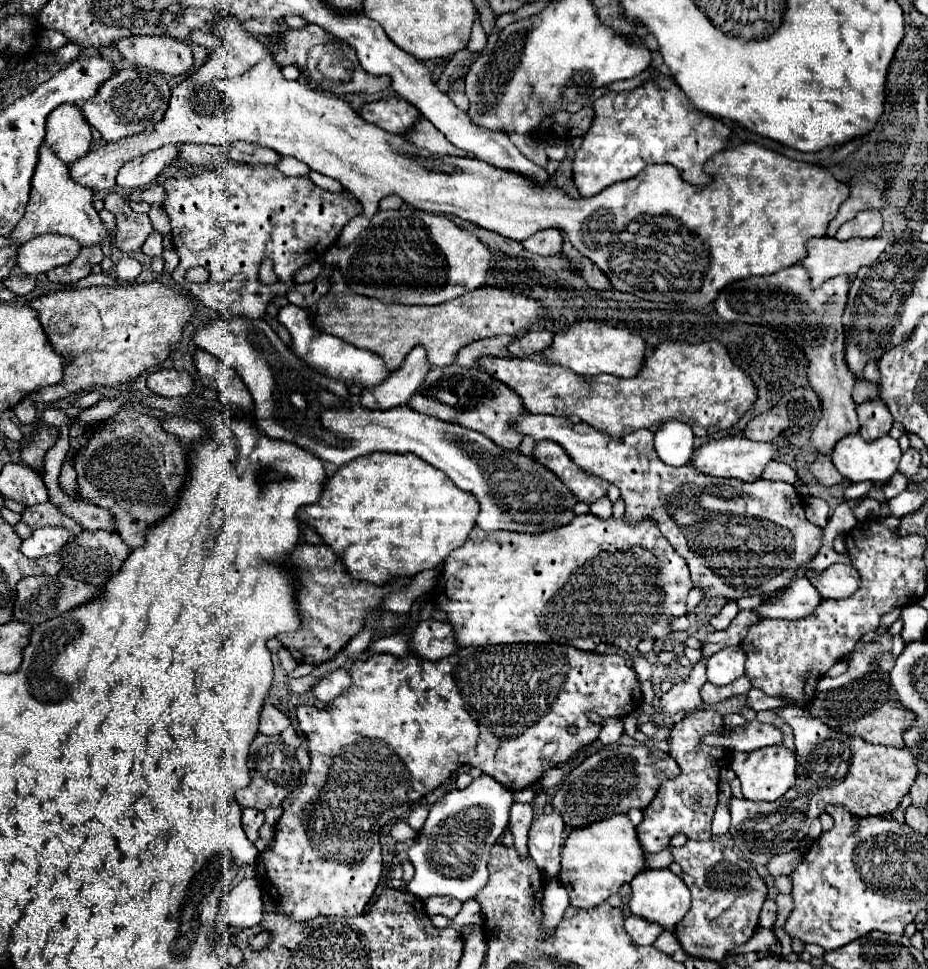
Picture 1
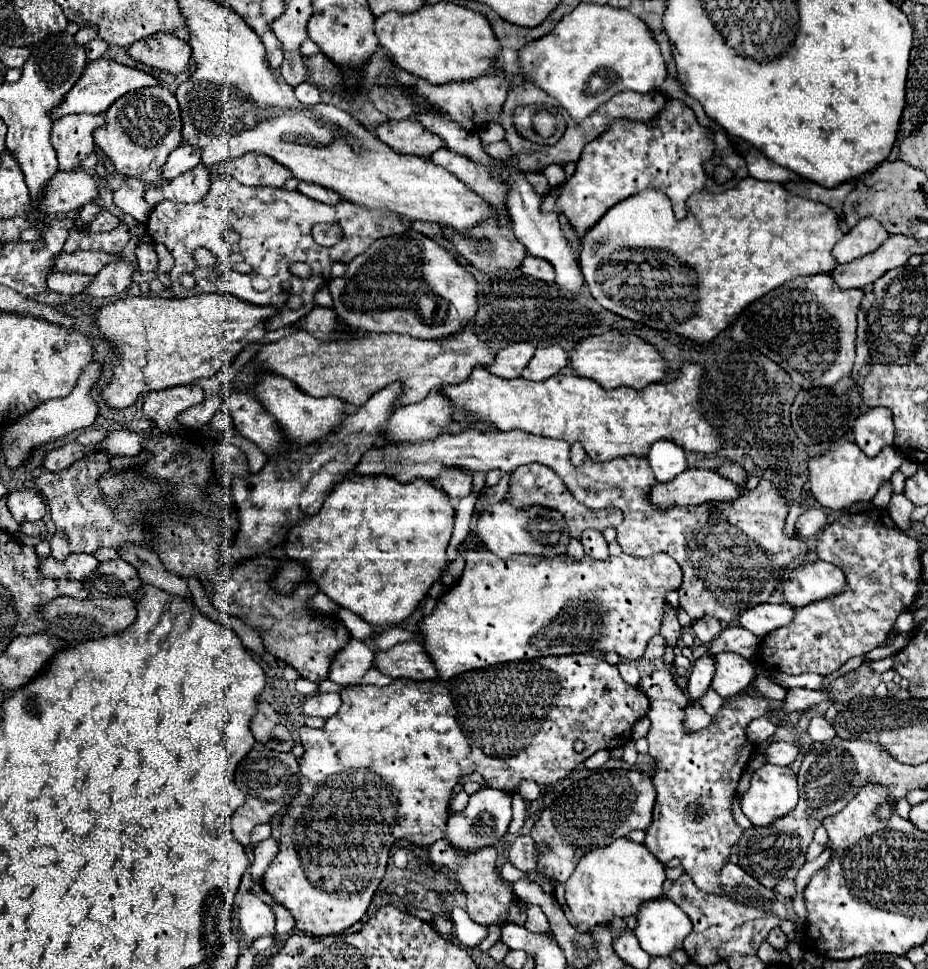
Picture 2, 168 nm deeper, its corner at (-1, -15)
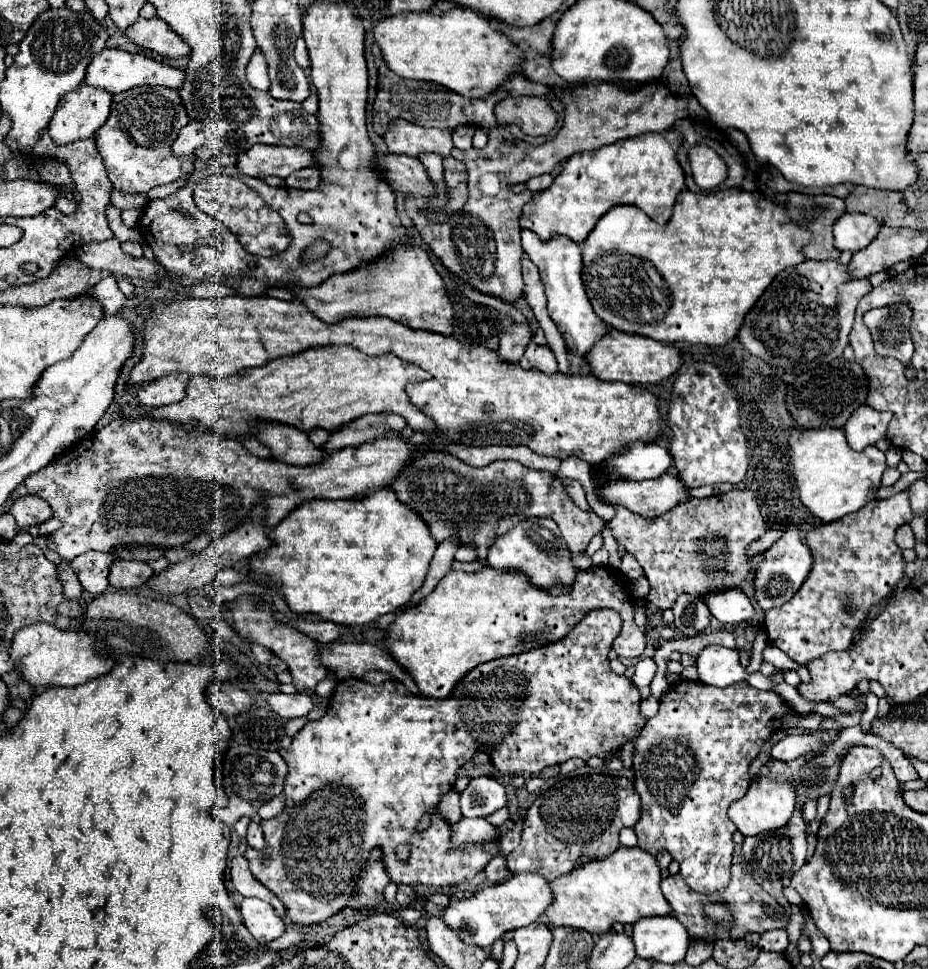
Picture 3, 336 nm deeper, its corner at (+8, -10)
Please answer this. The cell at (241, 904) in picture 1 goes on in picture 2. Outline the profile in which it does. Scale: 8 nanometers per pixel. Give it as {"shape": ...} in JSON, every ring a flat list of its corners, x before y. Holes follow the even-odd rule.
{"shape":[[244,892,238,908,238,926,242,936,252,942,274,932,274,914,270,906,260,900,260,896,254,892]]}

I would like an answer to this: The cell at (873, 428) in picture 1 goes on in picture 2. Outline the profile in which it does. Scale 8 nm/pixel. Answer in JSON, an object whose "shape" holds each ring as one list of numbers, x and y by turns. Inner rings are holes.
{"shape":[[872,408,866,410,854,422,856,444,866,456,876,456,884,446,894,440,894,424,892,412,888,408]]}

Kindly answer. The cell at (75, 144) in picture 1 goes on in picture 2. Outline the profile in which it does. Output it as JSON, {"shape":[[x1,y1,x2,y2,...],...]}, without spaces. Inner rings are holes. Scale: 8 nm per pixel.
{"shape":[[68,114,52,126,52,146,58,154,60,170,74,170,94,152,92,132,104,124,104,114]]}

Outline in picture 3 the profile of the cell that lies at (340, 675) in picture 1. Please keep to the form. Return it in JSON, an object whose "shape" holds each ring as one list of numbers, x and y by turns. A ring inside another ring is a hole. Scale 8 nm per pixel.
{"shape":[[273,693,269,695,269,705,271,709,285,719,295,719,295,717,305,717,317,703,325,703,321,697,311,697,305,693,295,693,295,695,285,695,285,693]]}

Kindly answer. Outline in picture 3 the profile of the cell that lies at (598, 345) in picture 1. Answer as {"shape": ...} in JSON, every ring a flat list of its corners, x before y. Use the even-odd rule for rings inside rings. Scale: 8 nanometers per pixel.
{"shape":[[609,331,603,339,599,339,587,355,587,363,591,365,595,377,603,381,621,381,627,385,647,385,669,379,681,367,681,353,677,347,653,341,649,337,641,337,635,333]]}

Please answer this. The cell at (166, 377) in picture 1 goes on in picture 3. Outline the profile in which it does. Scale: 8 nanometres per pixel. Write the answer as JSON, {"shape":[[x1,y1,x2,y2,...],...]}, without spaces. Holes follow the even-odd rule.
{"shape":[[171,373,165,377,159,377,147,385,143,385,137,393,137,399,143,407,161,407,177,403,185,397,185,383,189,375,185,373]]}

